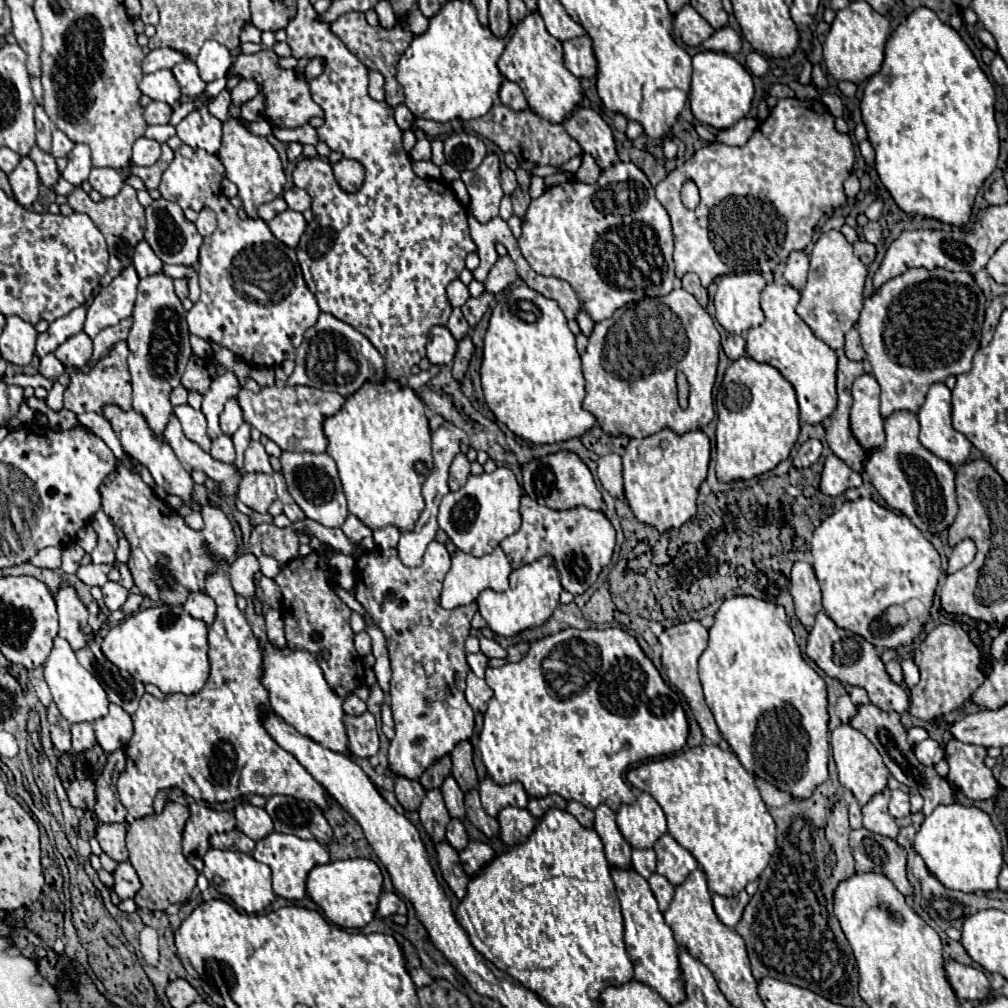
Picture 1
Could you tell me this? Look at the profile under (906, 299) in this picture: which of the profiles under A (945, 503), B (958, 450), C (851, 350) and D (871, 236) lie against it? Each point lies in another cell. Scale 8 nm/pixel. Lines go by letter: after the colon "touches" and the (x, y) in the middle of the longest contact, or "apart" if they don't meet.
A: touches (883, 425)
B: touches (926, 393)
C: touches (861, 343)
D: apart

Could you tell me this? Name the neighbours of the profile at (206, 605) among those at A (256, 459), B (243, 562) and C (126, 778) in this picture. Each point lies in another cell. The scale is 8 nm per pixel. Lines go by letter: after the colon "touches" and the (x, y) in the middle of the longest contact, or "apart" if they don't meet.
A: apart
B: apart
C: touches (216, 607)

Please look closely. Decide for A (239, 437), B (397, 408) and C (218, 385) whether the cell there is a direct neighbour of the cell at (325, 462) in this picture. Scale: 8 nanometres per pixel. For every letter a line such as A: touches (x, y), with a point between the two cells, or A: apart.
A: apart
B: touches (340, 480)
C: apart

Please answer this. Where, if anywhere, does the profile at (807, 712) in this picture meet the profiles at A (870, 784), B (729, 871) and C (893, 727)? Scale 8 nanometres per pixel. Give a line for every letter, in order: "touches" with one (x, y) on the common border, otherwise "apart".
A: touches (829, 744)
B: touches (740, 760)
C: apart

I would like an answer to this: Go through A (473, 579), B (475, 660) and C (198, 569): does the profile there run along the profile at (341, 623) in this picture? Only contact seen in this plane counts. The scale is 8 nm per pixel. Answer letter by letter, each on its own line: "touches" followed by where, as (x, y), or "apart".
A: apart
B: apart
C: apart

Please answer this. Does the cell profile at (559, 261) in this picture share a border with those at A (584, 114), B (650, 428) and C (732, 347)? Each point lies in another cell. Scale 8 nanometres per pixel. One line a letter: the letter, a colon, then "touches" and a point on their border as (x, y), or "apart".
A: touches (611, 165)
B: touches (635, 301)
C: apart

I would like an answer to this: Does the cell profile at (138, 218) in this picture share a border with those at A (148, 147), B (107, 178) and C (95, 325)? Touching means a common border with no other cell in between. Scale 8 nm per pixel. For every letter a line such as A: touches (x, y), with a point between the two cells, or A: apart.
A: apart
B: touches (116, 194)
C: touches (116, 276)

